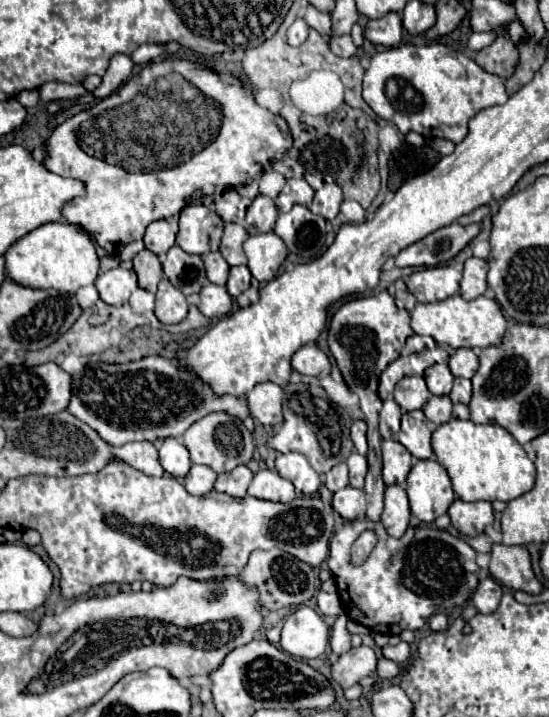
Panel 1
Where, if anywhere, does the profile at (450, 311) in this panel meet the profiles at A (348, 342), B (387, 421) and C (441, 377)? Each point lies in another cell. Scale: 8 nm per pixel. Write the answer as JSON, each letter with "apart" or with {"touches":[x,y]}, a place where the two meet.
{"A":{"touches":[410,323]},"B":"apart","C":"apart"}

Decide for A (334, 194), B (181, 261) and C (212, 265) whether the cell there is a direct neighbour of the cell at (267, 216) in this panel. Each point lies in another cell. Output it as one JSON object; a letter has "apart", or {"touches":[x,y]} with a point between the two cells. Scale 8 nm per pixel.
{"A":"apart","B":"apart","C":"apart"}

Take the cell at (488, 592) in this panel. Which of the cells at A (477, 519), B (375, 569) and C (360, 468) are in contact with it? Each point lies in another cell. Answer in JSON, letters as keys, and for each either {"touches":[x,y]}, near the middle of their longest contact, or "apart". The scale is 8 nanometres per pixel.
{"A":"apart","B":{"touches":[475,589]},"C":"apart"}

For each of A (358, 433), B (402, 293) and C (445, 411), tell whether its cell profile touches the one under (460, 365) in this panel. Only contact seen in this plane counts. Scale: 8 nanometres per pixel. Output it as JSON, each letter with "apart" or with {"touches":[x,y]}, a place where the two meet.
{"A":"apart","B":"apart","C":"apart"}

